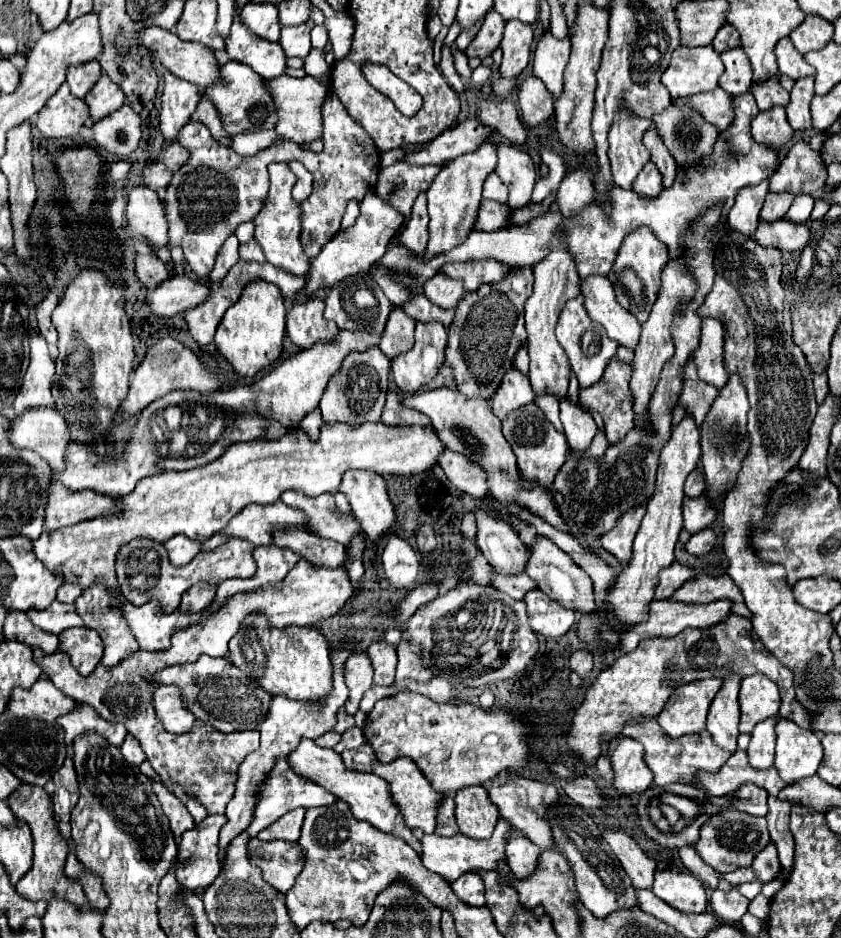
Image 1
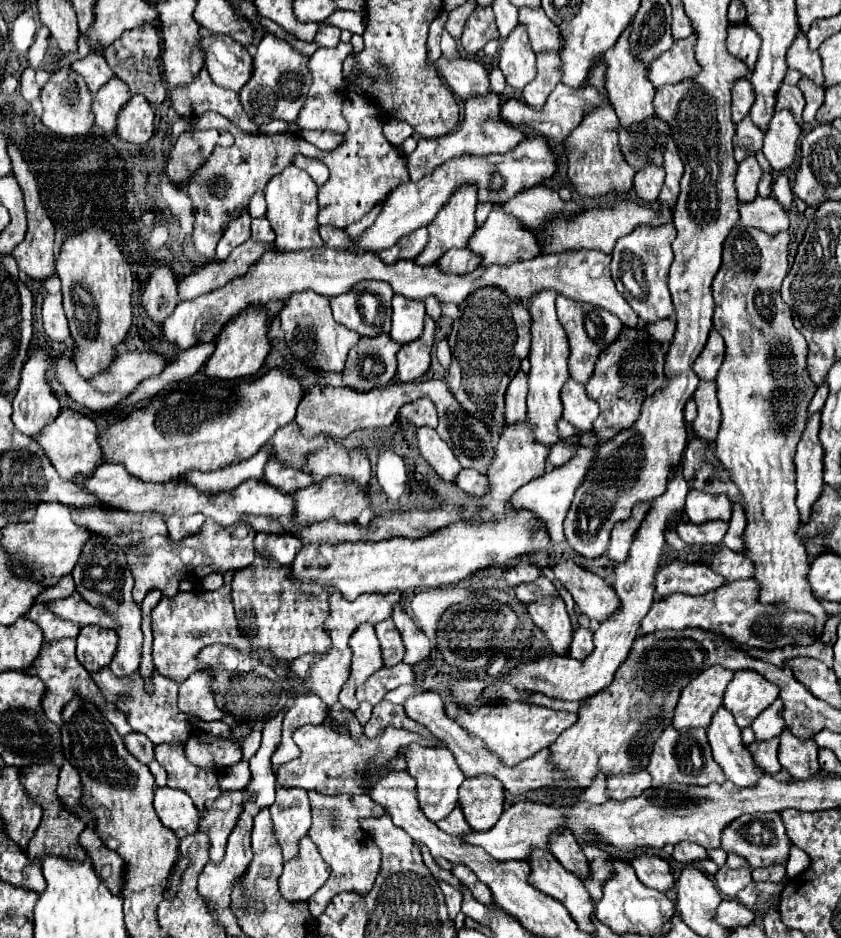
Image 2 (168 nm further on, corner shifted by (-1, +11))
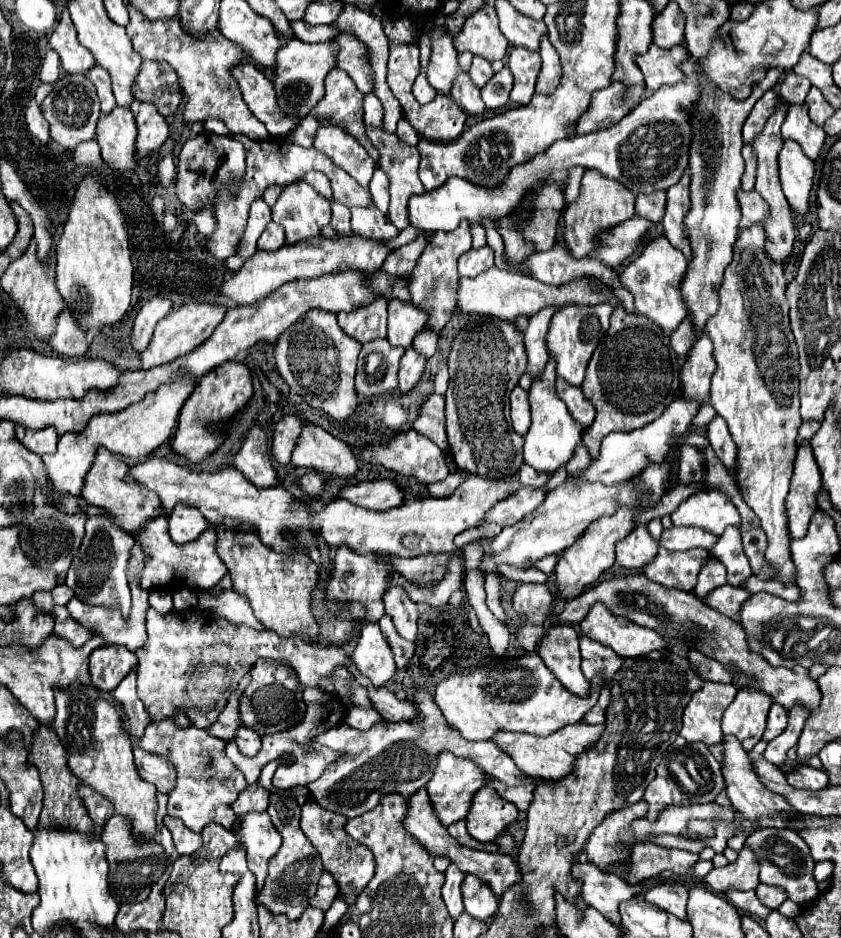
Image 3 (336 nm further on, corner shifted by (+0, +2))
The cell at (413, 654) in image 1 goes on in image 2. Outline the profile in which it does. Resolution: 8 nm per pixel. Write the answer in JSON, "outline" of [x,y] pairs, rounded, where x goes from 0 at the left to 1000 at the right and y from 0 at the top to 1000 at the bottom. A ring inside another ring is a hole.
{"outline":[[[476,644],[468,646],[468,655],[466,661],[471,665],[471,670],[478,676],[478,682],[483,687],[483,699],[480,706],[483,708],[495,708],[502,701],[507,701],[511,697],[511,682],[507,680],[507,676],[502,672],[497,672],[497,667],[492,665],[492,661],[478,650]]]}

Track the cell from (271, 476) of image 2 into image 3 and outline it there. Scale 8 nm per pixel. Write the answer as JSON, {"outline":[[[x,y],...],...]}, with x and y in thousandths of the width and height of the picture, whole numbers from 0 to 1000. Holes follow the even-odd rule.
{"outline":[[[301,455],[294,462],[287,481],[279,485],[277,496],[287,500],[287,504],[291,504],[291,509],[308,521],[332,517],[332,509],[320,483],[317,464],[310,455]]]}

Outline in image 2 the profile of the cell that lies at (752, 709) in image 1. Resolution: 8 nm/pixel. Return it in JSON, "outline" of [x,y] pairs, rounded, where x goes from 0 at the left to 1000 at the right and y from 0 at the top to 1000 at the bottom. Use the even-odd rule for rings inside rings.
{"outline":[[[878,714],[863,733],[861,755],[870,759],[880,776],[889,776],[901,761],[925,744],[925,738],[925,731],[906,723],[901,716]]]}

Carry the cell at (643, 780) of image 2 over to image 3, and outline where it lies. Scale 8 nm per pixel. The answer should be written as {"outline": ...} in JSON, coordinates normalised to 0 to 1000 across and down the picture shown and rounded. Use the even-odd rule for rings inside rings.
{"outline":[[[767,852],[753,858],[746,858],[741,862],[734,862],[729,867],[722,867],[719,873],[707,882],[707,886],[698,894],[696,905],[698,905],[700,918],[705,918],[715,926],[734,922],[734,920],[743,920],[748,916],[748,909],[729,909],[724,901],[729,901],[729,897],[736,897],[738,884],[743,884],[743,880],[753,875],[753,871],[767,871],[767,867],[769,867]]]}

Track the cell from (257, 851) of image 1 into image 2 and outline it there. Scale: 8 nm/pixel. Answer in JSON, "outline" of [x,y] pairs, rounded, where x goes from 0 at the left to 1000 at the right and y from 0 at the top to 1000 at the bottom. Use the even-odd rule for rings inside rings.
{"outline":[[[366,891],[357,898],[354,915],[338,921],[333,934],[333,951],[345,962],[366,959],[383,942],[388,942],[392,923],[383,917],[376,902]]]}

